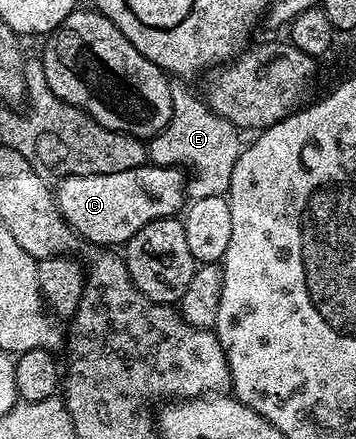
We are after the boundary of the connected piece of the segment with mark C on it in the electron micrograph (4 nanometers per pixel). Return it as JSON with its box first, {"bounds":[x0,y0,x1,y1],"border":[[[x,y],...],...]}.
{"bounds":[56,165,188,249],"border":[[[143,165],[120,173],[67,175],[59,183],[62,184],[56,187],[56,198],[64,221],[68,221],[79,240],[87,239],[94,243],[90,245],[102,249],[121,248],[144,225],[177,216],[188,199],[188,179],[180,167]]]}

